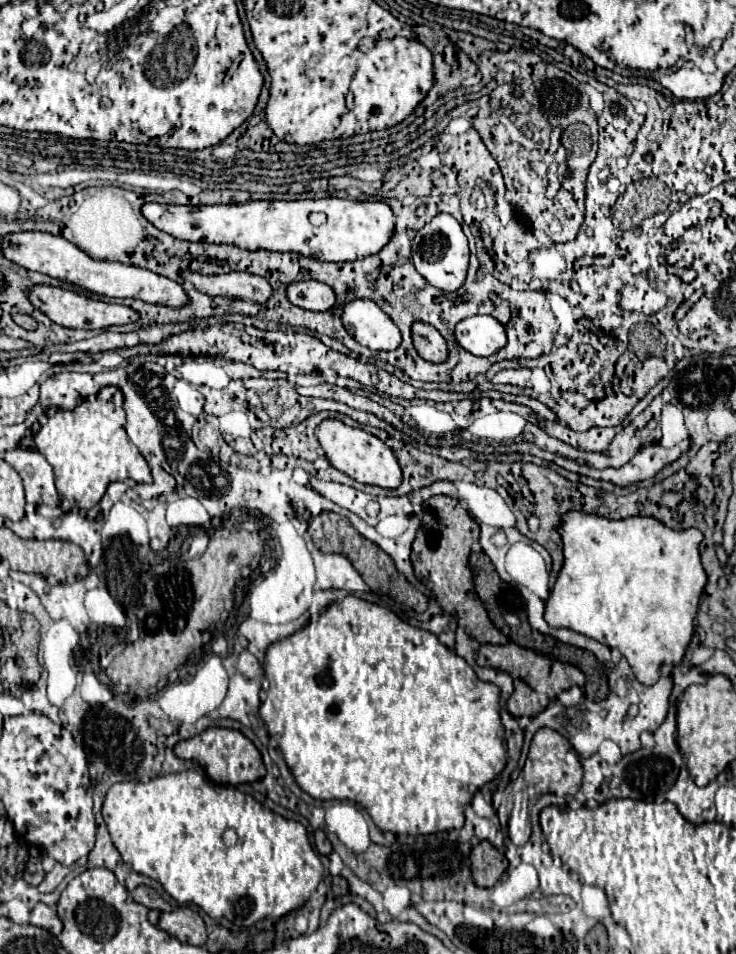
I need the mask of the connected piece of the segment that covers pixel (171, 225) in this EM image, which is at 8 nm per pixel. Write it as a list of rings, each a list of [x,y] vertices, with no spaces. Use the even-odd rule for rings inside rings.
[[[321,198],[321,200],[293,200],[293,202],[267,202],[253,200],[245,204],[215,204],[215,206],[169,206],[147,202],[141,208],[141,214],[159,230],[189,242],[215,242],[215,244],[235,244],[245,250],[269,250],[269,252],[297,252],[323,262],[349,262],[361,256],[377,254],[391,238],[395,216],[391,208],[383,202],[355,202],[341,198]],[[311,212],[325,212],[327,222],[323,226],[311,226],[307,216]]]

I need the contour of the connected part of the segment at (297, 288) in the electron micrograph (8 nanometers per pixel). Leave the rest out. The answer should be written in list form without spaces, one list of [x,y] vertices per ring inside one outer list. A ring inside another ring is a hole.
[[[301,280],[287,284],[287,298],[291,304],[303,310],[317,310],[317,312],[325,312],[335,304],[333,290],[317,280]]]

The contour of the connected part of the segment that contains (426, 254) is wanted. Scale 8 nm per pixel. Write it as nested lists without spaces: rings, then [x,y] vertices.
[[[437,214],[431,222],[427,222],[413,240],[413,264],[417,272],[435,288],[443,292],[455,292],[465,282],[467,266],[469,266],[469,246],[467,238],[461,230],[461,224],[451,214]]]

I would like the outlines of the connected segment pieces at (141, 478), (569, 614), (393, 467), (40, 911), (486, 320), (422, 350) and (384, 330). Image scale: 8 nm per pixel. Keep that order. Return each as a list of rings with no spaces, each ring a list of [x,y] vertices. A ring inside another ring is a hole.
[[[83,400],[73,410],[57,410],[57,414],[49,416],[49,420],[41,426],[41,430],[35,436],[37,450],[47,458],[47,462],[53,466],[55,472],[55,486],[61,498],[75,503],[83,510],[93,508],[103,498],[107,486],[115,480],[135,480],[135,482],[151,482],[151,470],[137,450],[137,446],[127,438],[125,432],[125,410],[117,408],[113,402],[99,402],[95,400]]]
[[[569,510],[557,526],[563,546],[563,566],[545,602],[545,622],[553,628],[581,632],[609,648],[617,648],[631,664],[641,684],[655,684],[663,664],[679,664],[695,632],[699,600],[707,584],[699,544],[703,534],[697,528],[673,530],[653,516],[631,516],[609,520],[581,510]]]
[[[323,420],[319,424],[317,438],[319,438],[331,466],[345,472],[353,480],[363,482],[363,484],[383,486],[383,488],[397,488],[401,484],[401,468],[399,468],[397,458],[391,452],[391,448],[387,448],[377,436],[373,436],[361,428],[345,426],[339,420]]]
[[[39,902],[39,904],[31,910],[31,924],[49,930],[49,932],[55,934],[55,936],[59,936],[61,930],[63,930],[63,924],[61,924],[57,912],[55,912],[51,906],[43,904],[43,902]]]
[[[471,316],[457,324],[455,340],[475,356],[491,356],[505,346],[505,328],[491,316]]]
[[[425,322],[413,324],[413,344],[417,354],[427,362],[443,362],[447,358],[445,338],[431,324]]]
[[[369,298],[347,302],[341,322],[361,346],[367,346],[371,350],[395,350],[401,344],[399,328]]]

